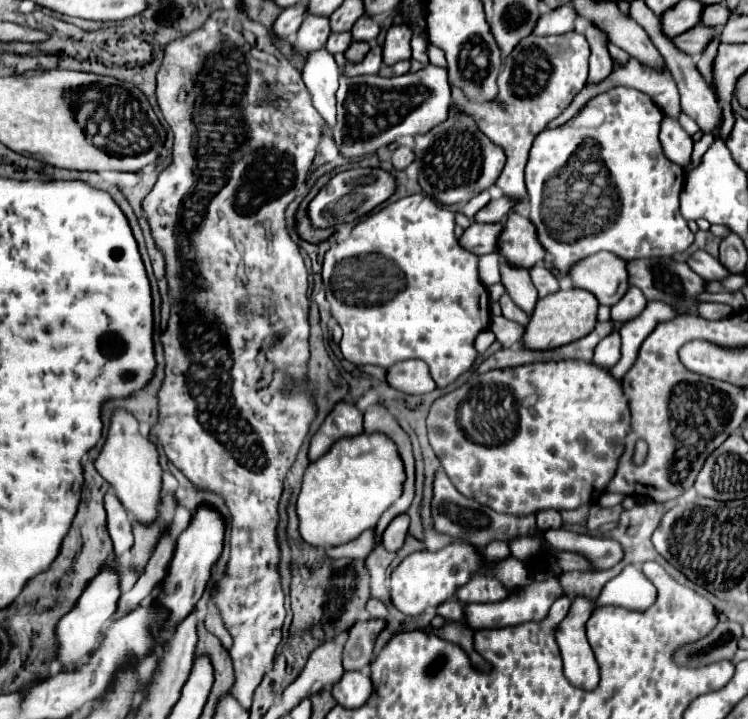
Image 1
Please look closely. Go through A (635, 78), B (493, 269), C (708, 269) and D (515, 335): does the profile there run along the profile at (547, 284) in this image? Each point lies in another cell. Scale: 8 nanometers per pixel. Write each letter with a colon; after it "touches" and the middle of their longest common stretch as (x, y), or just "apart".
A: apart
B: apart
C: apart
D: apart

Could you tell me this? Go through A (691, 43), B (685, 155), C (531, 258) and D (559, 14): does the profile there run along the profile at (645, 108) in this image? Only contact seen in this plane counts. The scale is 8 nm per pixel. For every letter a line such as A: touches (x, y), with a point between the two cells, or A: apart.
A: apart
B: touches (663, 150)
C: touches (536, 234)
D: apart

